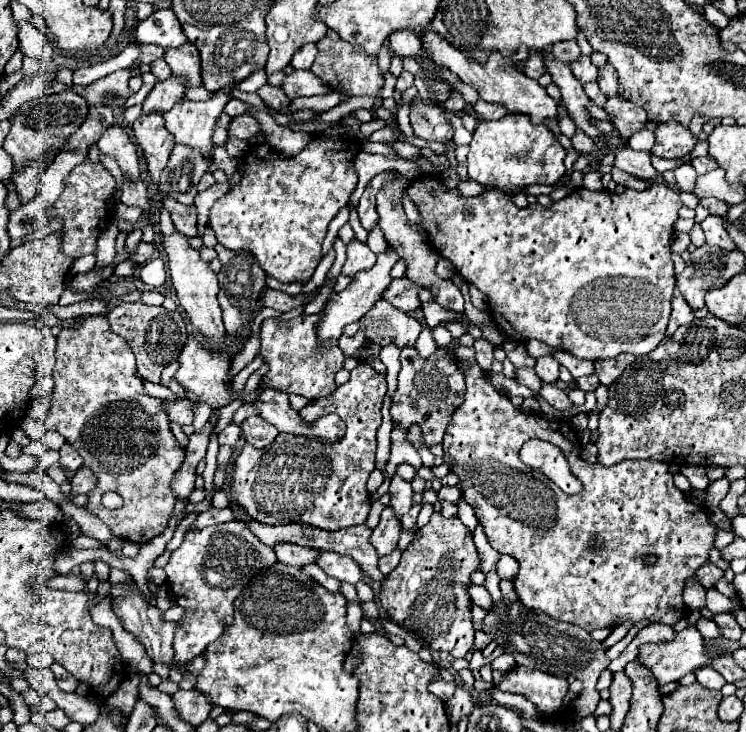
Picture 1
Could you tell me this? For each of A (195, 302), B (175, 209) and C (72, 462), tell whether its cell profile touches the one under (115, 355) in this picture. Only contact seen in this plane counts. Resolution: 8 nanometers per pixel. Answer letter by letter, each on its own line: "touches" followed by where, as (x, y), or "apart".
A: apart
B: apart
C: touches (76, 452)

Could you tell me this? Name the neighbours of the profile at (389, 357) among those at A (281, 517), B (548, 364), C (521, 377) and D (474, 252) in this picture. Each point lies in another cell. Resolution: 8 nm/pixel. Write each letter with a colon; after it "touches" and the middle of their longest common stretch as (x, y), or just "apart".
A: touches (386, 383)
B: apart
C: apart
D: apart

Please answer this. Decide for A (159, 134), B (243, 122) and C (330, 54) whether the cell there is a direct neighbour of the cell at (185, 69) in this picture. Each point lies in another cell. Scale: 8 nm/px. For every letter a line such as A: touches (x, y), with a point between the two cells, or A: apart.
A: apart
B: apart
C: apart

